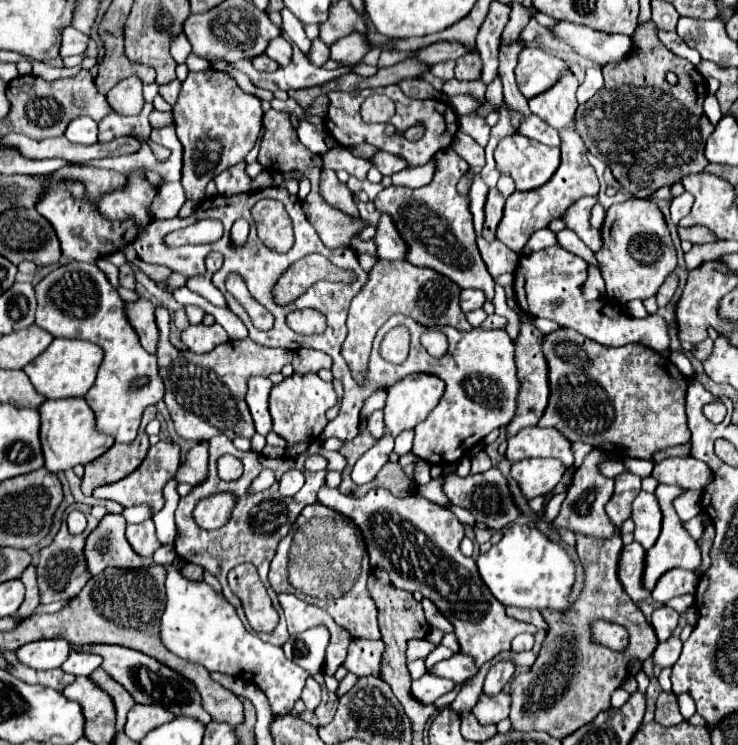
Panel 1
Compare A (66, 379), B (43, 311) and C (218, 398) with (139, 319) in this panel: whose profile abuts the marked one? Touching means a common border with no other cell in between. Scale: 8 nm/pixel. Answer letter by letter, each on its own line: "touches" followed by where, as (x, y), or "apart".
A: apart
B: touches (136, 333)
C: touches (157, 329)

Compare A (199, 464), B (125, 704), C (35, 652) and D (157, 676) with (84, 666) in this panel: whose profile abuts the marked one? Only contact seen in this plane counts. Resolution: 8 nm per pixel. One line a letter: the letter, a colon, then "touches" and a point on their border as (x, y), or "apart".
A: apart
B: touches (93, 671)
C: touches (66, 659)
D: touches (91, 653)

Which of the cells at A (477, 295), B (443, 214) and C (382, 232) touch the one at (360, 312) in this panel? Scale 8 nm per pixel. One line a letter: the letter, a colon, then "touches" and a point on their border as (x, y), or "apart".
A: touches (459, 302)
B: touches (435, 271)
C: touches (391, 260)

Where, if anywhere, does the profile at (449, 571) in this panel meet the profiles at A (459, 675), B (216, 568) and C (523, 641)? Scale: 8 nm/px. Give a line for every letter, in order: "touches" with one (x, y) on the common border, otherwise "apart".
A: touches (471, 656)
B: touches (318, 491)
C: touches (517, 635)

